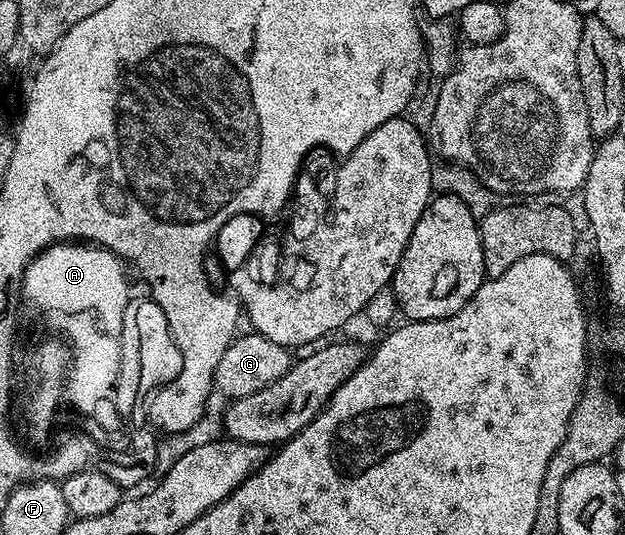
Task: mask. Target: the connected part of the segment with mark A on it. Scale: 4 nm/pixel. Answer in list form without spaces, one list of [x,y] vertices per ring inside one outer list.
[[[77,241],[54,243],[29,262],[27,297],[36,307],[63,308],[63,297],[81,297],[81,307],[97,307],[101,315],[124,315],[131,298],[122,260],[111,251]]]

